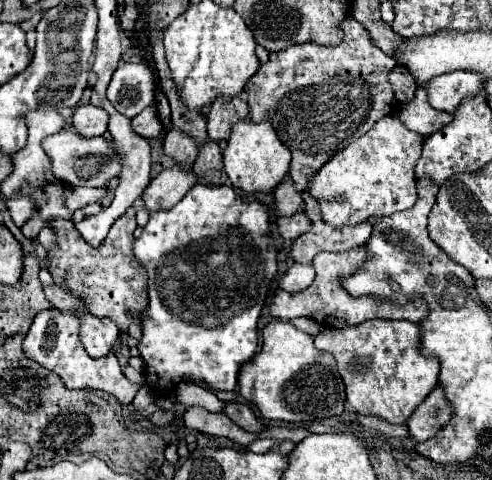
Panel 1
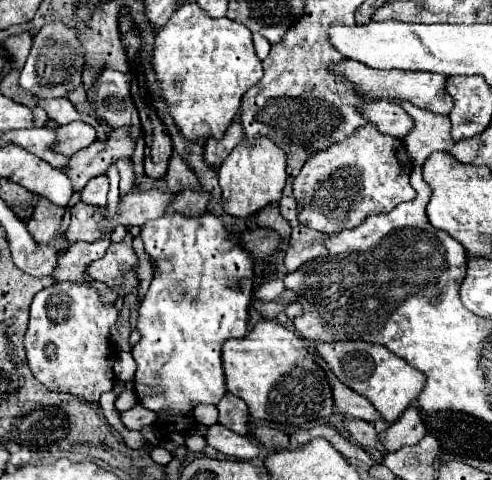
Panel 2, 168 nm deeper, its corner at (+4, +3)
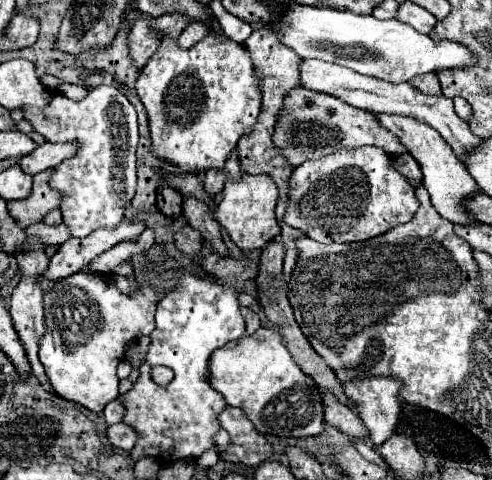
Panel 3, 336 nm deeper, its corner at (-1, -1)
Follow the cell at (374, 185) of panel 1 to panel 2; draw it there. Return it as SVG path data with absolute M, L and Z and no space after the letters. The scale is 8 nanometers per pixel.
M363 125L347 139L311 155L293 181L297 219L321 233L341 233L361 225L369 215L389 213L399 203L415 199L409 185L411 159L399 139L381 135L375 127Z

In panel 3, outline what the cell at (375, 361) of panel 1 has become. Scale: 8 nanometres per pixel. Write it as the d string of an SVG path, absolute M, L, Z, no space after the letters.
M364 377L364 379L352 379L344 385L346 395L356 403L358 407L358 415L362 417L364 425L370 431L370 441L374 447L382 445L394 431L396 423L398 423L398 415L400 415L400 387L404 383L396 381L394 377Z

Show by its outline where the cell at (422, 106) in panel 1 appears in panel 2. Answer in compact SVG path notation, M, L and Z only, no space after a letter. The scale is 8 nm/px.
M367 101L359 103L357 111L367 119L367 123L395 139L405 139L405 135L411 131L411 117L397 103Z

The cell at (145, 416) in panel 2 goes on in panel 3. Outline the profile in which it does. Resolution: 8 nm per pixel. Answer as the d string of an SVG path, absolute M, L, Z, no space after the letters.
M120 421L120 423L116 423L116 425L110 425L106 433L108 433L110 443L112 443L114 447L124 449L124 451L130 451L130 449L136 445L136 441L138 441L136 429L130 427L130 425L126 425L124 421Z

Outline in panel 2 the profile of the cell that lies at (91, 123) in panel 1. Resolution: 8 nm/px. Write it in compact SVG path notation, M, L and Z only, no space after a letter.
M73 121L69 125L63 125L55 133L57 137L55 137L53 151L61 155L69 155L69 157L75 155L79 149L89 147L97 139L95 129L83 121Z

